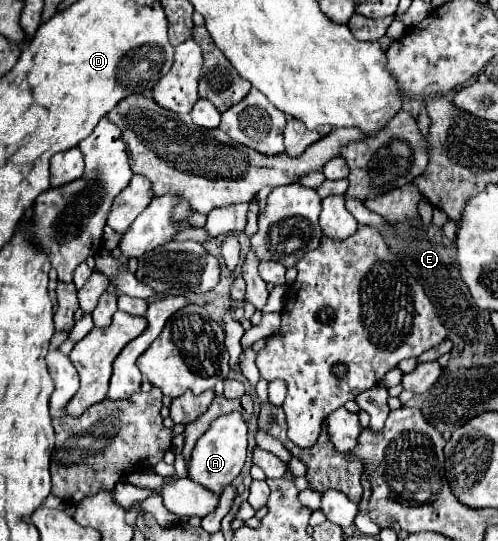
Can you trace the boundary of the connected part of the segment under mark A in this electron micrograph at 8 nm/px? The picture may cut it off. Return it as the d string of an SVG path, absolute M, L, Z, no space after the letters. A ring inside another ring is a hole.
M238 411L216 417L210 423L208 431L198 439L198 443L192 451L192 459L188 463L188 477L192 477L196 483L200 483L206 489L212 489L214 493L220 495L224 485L232 483L234 477L238 477L238 473L246 461L246 447L248 447L246 433L248 433L246 421Z

